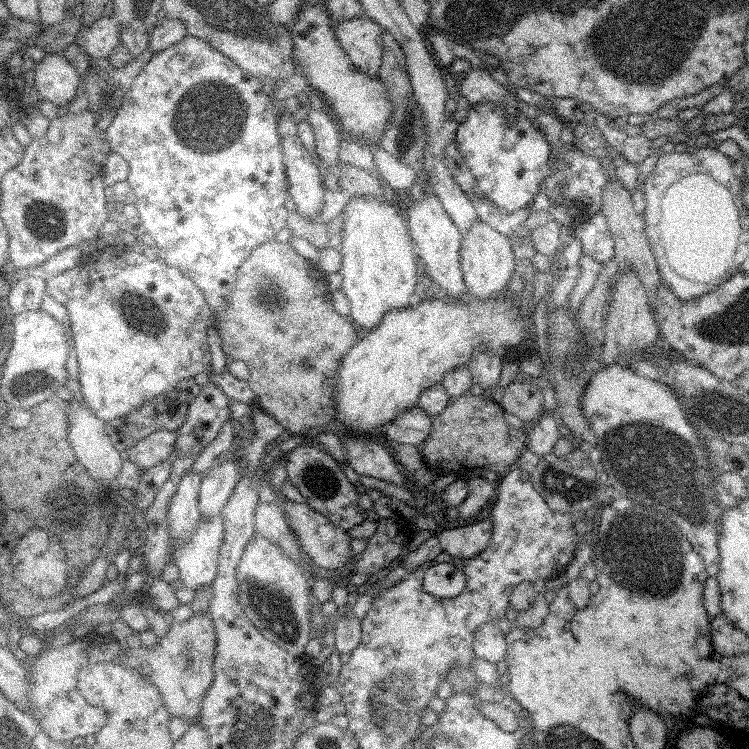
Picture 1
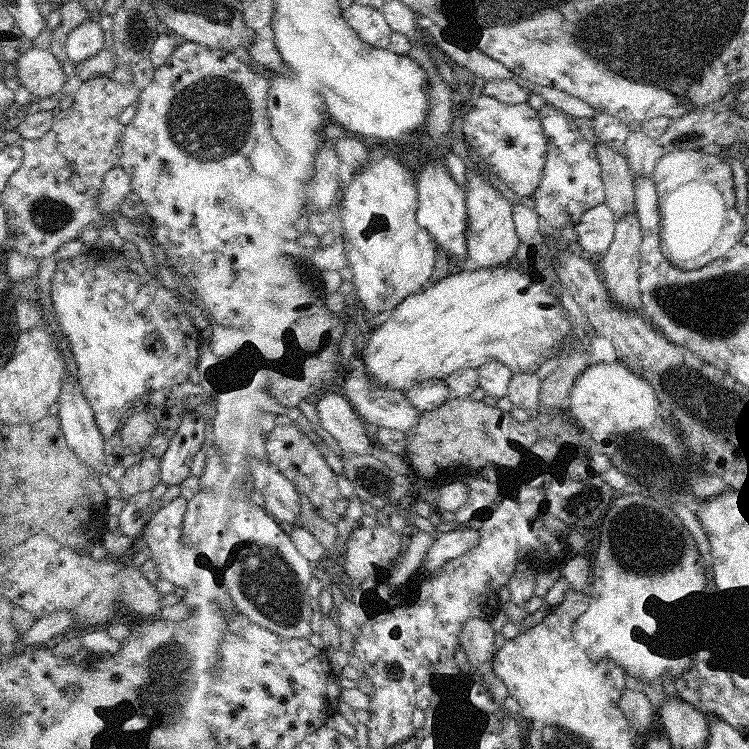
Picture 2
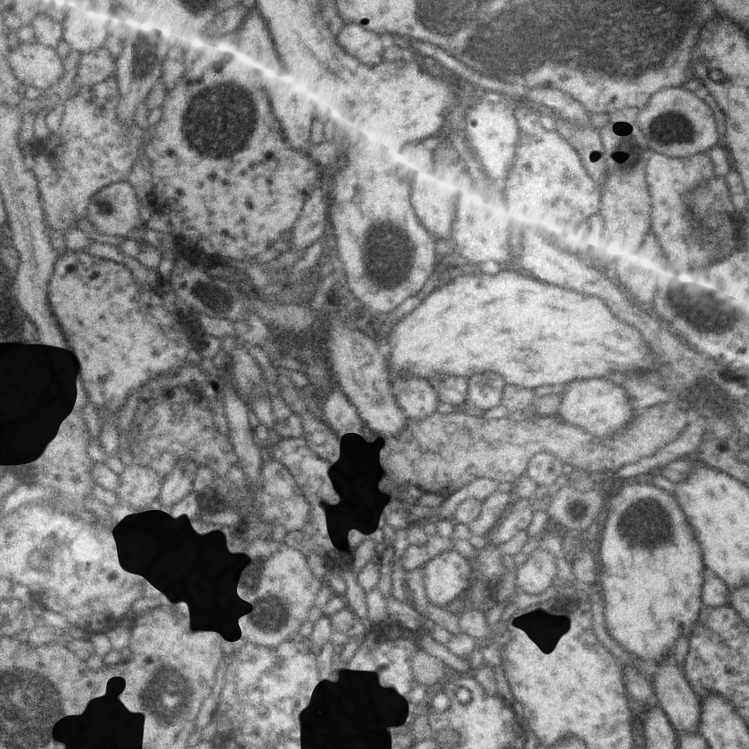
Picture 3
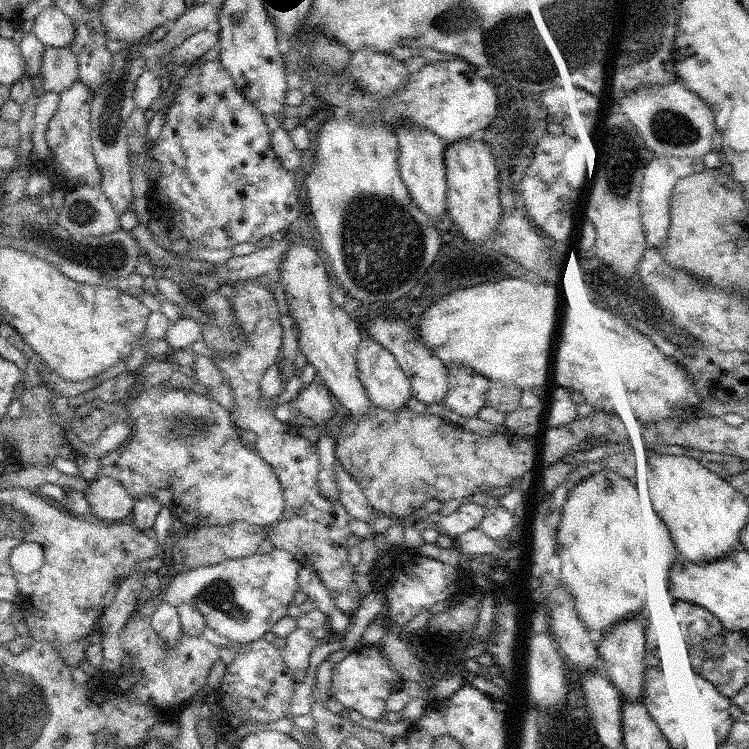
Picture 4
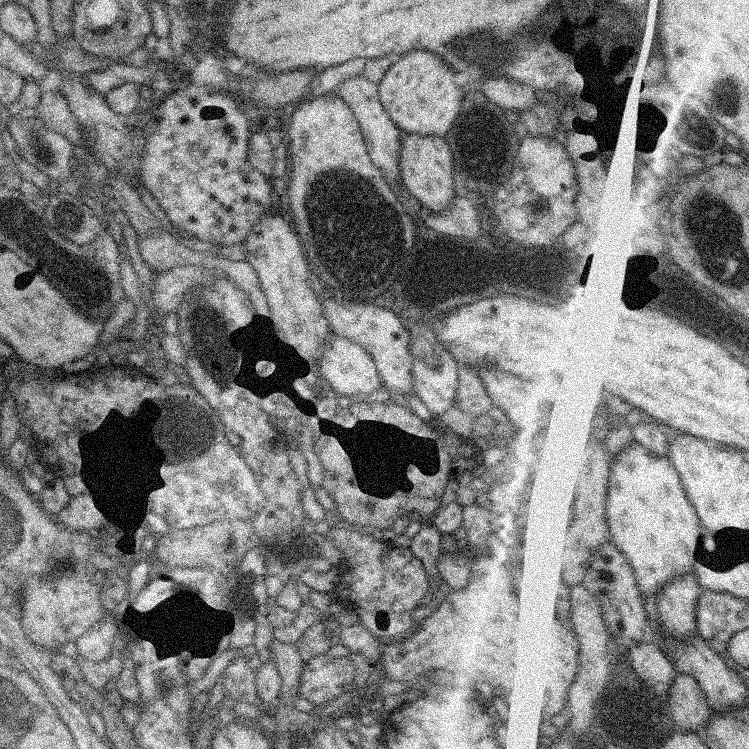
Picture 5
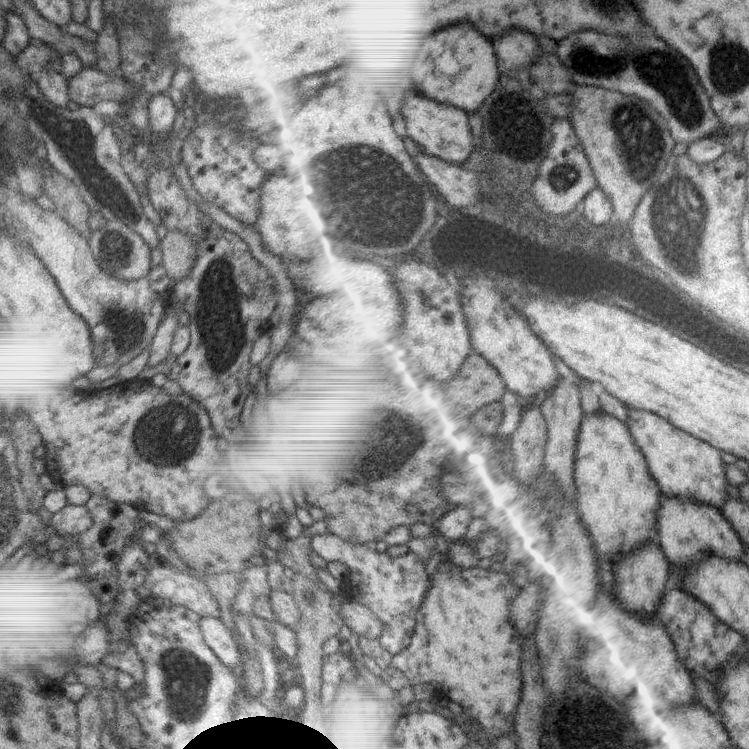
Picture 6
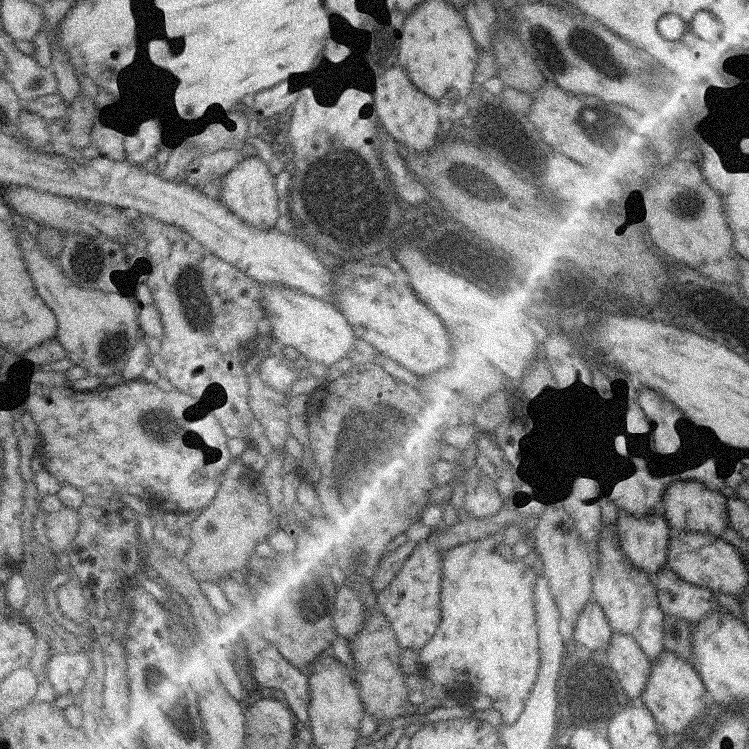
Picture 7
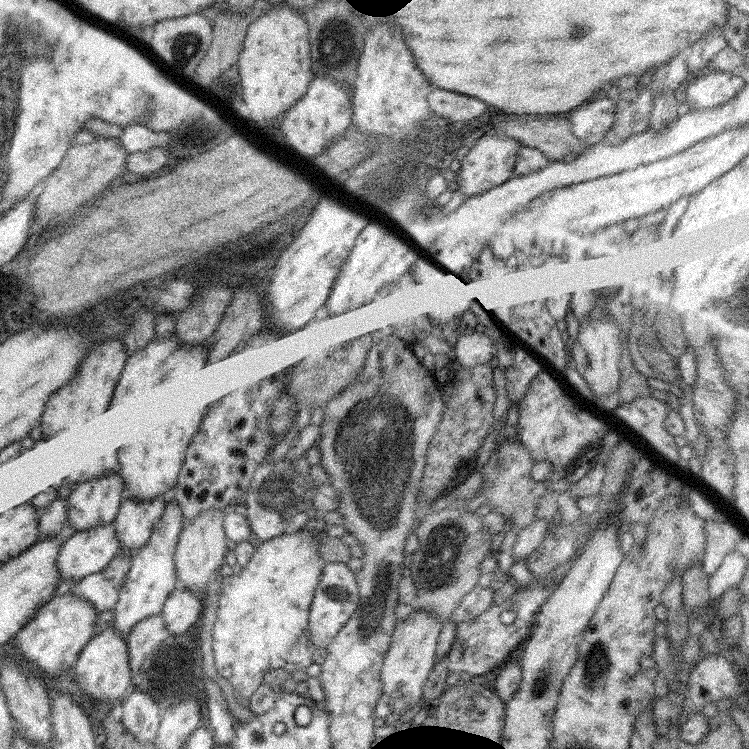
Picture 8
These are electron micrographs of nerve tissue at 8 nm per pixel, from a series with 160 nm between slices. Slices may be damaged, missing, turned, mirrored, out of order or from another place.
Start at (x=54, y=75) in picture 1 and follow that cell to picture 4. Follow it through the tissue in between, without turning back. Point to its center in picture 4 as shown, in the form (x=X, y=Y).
(x=2, y=59)

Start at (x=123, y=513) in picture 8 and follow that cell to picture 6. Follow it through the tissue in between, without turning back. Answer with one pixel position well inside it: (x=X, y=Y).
(x=641, y=578)

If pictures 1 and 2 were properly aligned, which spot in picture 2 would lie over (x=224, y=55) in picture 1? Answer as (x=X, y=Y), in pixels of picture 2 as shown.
(x=223, y=56)

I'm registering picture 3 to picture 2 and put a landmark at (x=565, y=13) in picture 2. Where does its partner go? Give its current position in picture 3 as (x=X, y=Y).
(x=544, y=14)

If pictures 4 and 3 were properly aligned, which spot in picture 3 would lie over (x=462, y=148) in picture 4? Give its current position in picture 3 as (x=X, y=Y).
(x=439, y=142)

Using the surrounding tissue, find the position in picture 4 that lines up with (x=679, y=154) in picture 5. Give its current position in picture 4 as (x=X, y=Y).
(x=660, y=159)

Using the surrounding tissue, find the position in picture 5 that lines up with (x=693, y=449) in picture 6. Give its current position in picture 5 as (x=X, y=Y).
(x=720, y=465)

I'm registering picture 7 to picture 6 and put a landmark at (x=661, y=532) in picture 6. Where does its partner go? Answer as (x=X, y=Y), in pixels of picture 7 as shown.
(x=677, y=536)

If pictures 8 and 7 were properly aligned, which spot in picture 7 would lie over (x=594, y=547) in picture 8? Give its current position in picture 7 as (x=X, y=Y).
(x=156, y=574)

